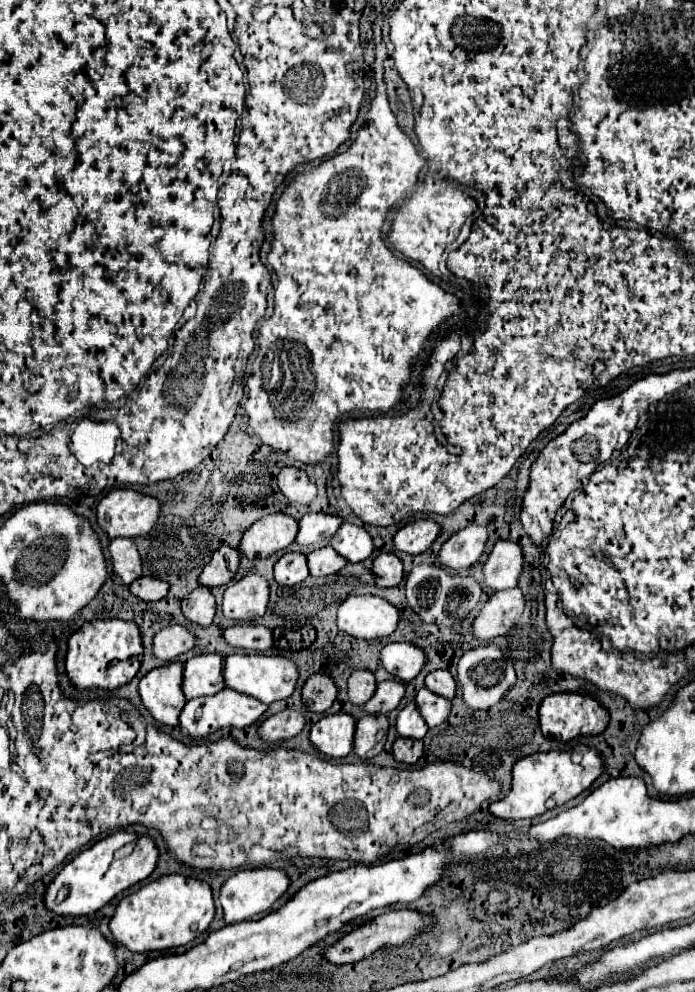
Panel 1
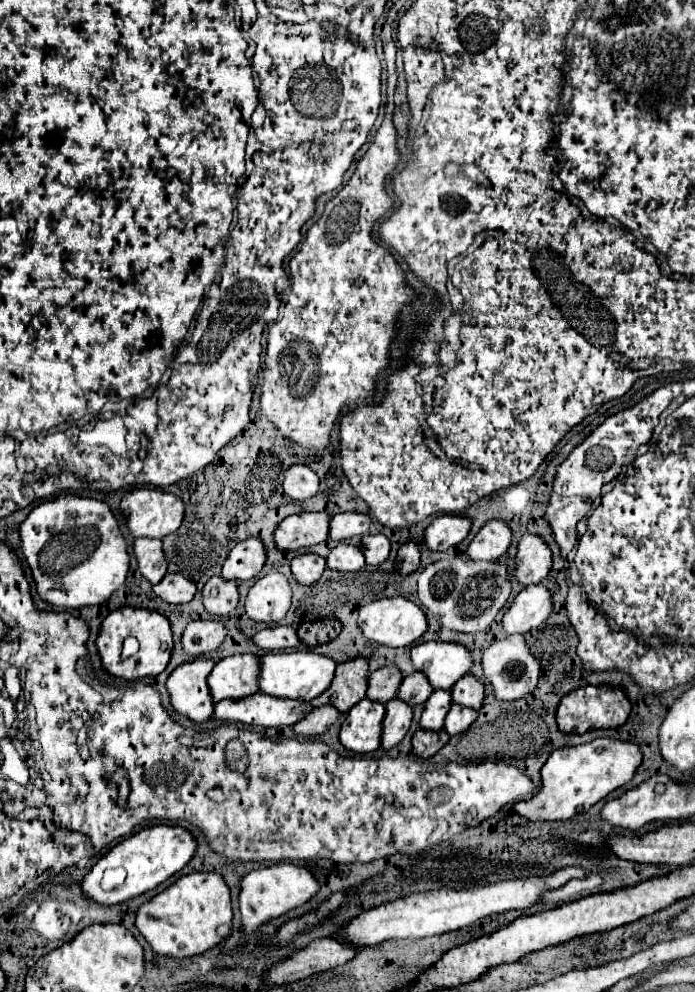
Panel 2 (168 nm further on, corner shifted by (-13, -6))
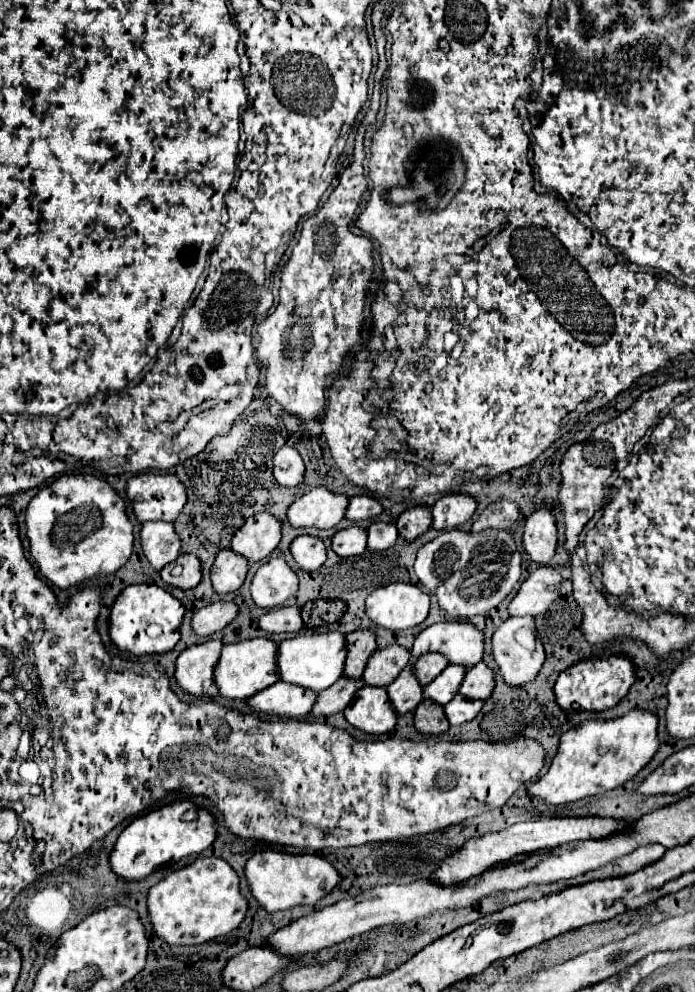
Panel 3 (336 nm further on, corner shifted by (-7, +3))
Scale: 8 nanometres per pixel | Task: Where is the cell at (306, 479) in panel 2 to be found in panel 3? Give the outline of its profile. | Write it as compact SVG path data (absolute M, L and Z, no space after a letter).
M283 446L273 456L273 476L281 486L297 486L303 480L303 460L299 452L291 446Z

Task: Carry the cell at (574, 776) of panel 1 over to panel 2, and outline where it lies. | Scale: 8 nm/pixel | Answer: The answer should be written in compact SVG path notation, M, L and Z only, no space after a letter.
M595 739L577 747L563 747L551 753L547 763L541 767L543 785L531 799L515 803L513 811L529 821L561 821L587 811L599 799L607 797L617 787L631 781L643 755L633 743L615 739Z

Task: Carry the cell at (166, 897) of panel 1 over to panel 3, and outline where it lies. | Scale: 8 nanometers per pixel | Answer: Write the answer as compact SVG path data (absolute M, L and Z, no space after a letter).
M197 858L193 864L171 872L149 890L149 918L155 934L171 946L205 944L235 930L247 910L249 900L239 890L239 876L223 858Z

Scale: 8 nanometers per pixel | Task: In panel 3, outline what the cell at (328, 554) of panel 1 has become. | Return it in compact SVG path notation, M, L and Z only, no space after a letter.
M349 526L333 536L333 550L341 558L359 556L365 552L365 546L367 546L367 530L363 526Z

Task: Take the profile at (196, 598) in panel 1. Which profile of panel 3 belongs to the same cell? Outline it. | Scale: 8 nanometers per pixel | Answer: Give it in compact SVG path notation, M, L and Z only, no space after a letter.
M225 548L217 554L215 564L211 568L211 580L217 594L235 592L249 572L249 562L245 556L233 552L231 548Z

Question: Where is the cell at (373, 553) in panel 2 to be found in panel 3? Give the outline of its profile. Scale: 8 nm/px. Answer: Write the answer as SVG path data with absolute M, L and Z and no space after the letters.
M373 522L367 528L367 532L369 532L369 544L367 544L369 550L387 550L399 538L399 532L391 522Z

